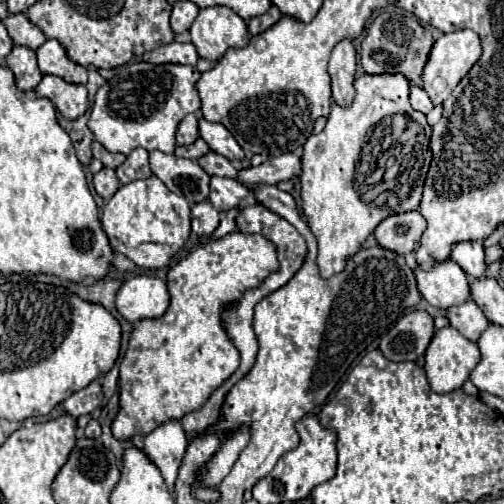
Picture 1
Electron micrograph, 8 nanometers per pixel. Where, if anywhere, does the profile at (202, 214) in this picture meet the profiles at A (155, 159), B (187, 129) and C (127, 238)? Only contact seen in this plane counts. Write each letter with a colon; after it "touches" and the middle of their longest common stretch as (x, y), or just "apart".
A: touches (199, 201)
B: apart
C: touches (190, 221)

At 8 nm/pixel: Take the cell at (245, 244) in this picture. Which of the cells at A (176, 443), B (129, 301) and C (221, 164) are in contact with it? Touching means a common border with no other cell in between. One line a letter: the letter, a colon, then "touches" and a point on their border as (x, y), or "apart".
A: touches (161, 423)
B: touches (166, 308)
C: apart

